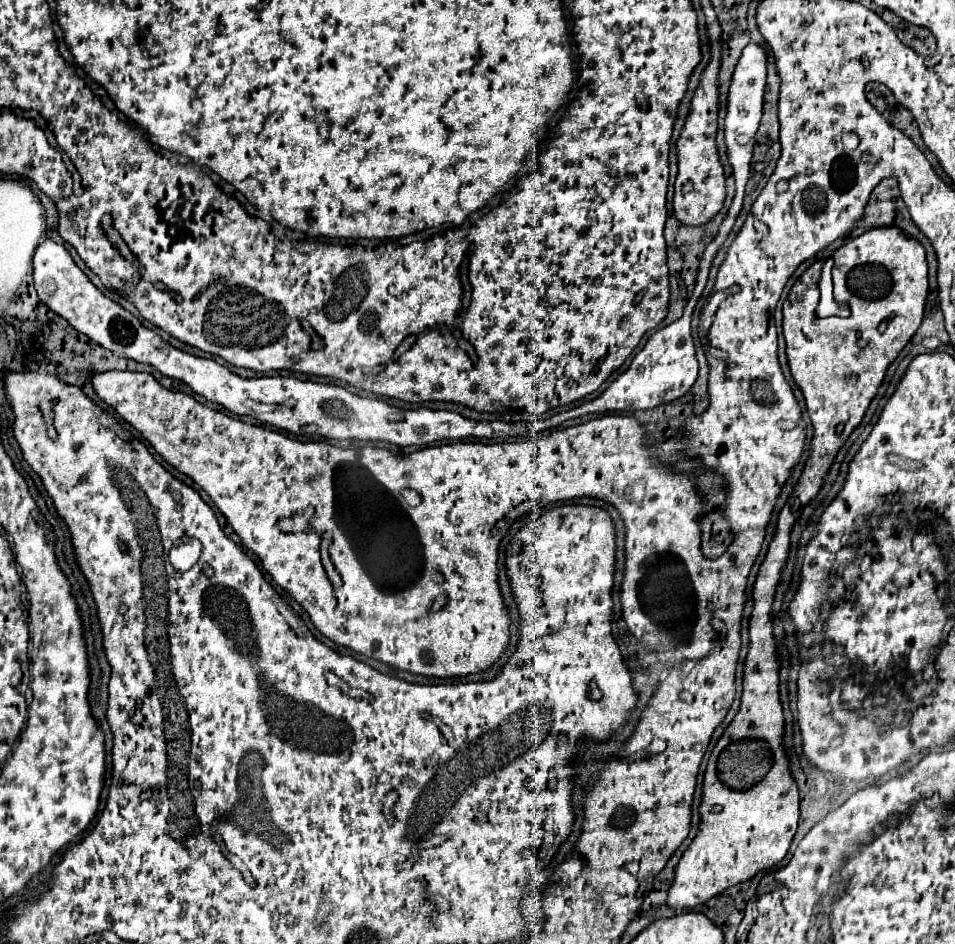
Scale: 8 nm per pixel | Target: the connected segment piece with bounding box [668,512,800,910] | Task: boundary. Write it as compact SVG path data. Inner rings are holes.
M780 512L776 536L770 542L756 578L742 706L714 746L708 762L700 806L700 832L676 866L676 878L668 890L668 906L674 910L696 908L722 890L750 880L760 870L776 866L786 856L798 828L800 792L790 774L790 760L782 746L784 714L778 680L780 660L778 640L772 628L772 602L790 554L792 524L792 512Z

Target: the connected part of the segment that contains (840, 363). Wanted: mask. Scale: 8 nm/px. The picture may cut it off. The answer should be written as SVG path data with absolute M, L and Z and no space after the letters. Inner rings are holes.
M884 226L884 228L870 228L858 238L848 240L842 248L834 252L834 294L840 302L850 304L850 316L848 318L818 318L816 306L818 306L818 276L820 276L820 264L812 264L792 286L786 302L784 302L784 338L786 338L786 354L790 372L804 392L806 408L814 426L814 438L812 438L812 454L810 460L802 472L800 484L794 490L792 502L802 502L802 508L814 500L824 484L824 476L828 474L838 450L844 446L852 430L862 422L870 402L878 394L878 388L886 376L888 366L896 360L896 356L902 352L902 348L910 342L910 338L920 328L920 322L924 318L924 306L928 298L928 262L926 262L926 250L924 246L900 230L898 226ZM880 322L888 322L888 328L880 334L878 326Z

